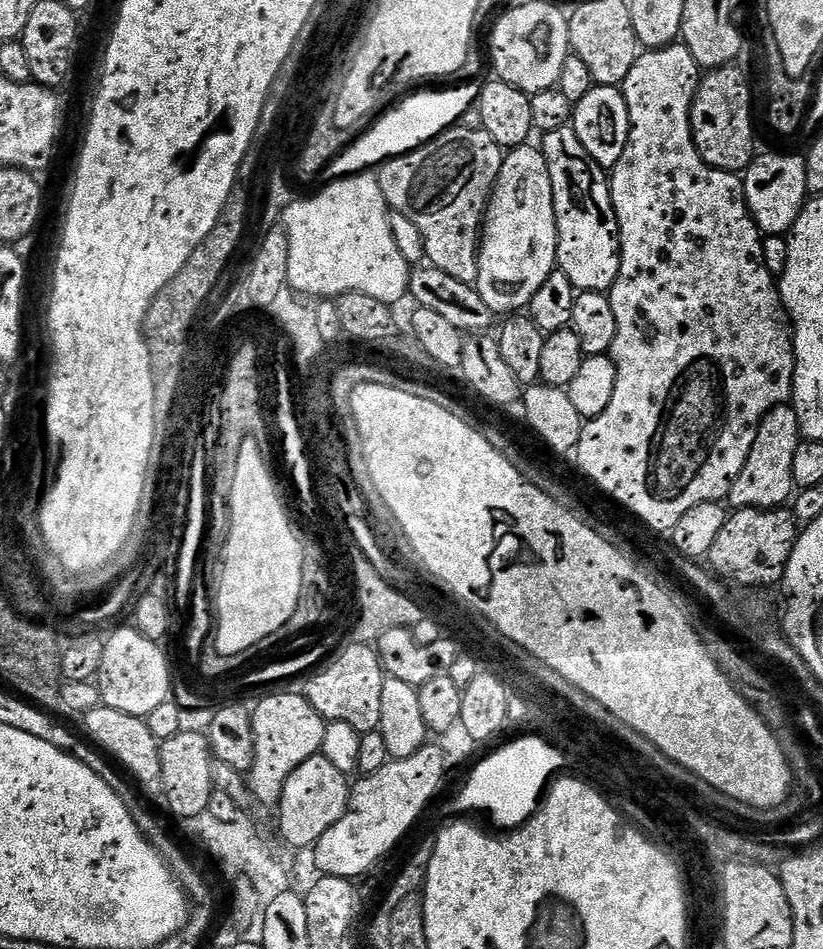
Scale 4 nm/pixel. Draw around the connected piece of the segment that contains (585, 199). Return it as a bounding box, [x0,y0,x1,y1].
[542,126,620,293]

